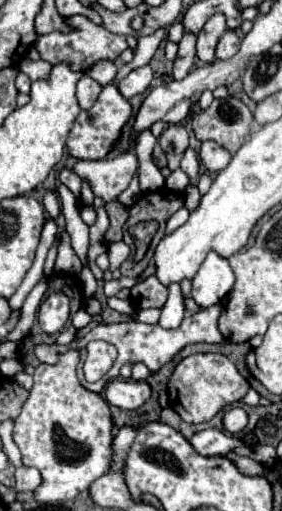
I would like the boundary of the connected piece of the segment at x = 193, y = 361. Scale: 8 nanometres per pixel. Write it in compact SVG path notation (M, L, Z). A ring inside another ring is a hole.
M195 353L185 357L173 371L167 395L169 405L181 415L187 423L205 423L213 419L223 407L237 403L245 397L245 393L251 389L249 381L237 371L233 361L229 361L221 353Z

